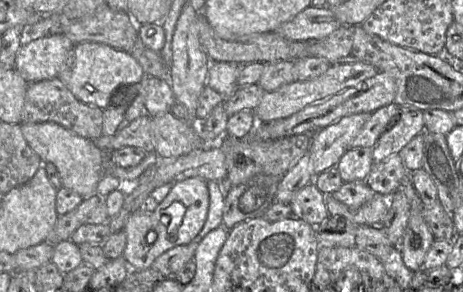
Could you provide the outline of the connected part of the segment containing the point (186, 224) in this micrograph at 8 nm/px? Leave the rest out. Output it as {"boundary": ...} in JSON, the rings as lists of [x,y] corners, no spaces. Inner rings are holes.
{"boundary":[[[191,177],[174,182],[168,195],[154,211],[134,211],[123,228],[126,234],[123,258],[130,269],[148,269],[155,259],[166,251],[193,242],[206,222],[209,202],[207,181],[200,177]]]}

